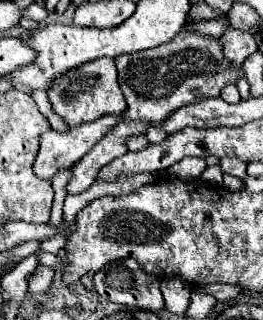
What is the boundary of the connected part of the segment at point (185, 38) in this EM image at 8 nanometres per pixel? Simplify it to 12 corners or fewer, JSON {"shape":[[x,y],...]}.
{"shape":[[216,38],[116,58],[124,122],[74,168],[68,194],[126,154],[124,140],[244,72]]}

